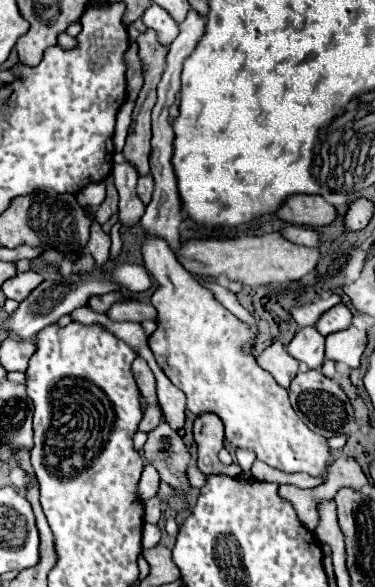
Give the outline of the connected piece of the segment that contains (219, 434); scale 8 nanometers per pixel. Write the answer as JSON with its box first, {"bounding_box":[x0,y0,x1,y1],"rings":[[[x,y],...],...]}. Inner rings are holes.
{"bounding_box":[193,414,243,476],"rings":[[[201,414],[193,426],[197,442],[197,468],[203,474],[227,474],[239,476],[243,470],[237,464],[223,466],[217,458],[217,452],[223,448],[223,422],[215,414]]]}

